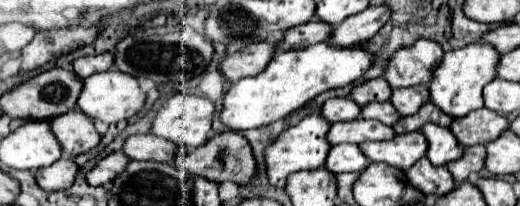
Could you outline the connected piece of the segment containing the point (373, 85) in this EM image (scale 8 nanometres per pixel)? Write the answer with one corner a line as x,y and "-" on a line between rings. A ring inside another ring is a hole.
383,78
367,80
359,86
355,86
349,94
349,98
353,102
357,102
359,106
365,106
369,102
385,102
385,100
389,100
389,96
391,96
391,90

